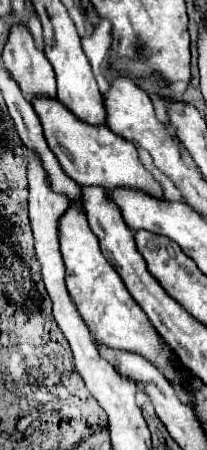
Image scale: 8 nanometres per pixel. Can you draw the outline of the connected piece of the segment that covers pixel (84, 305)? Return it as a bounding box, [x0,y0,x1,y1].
[59,198,187,386]

